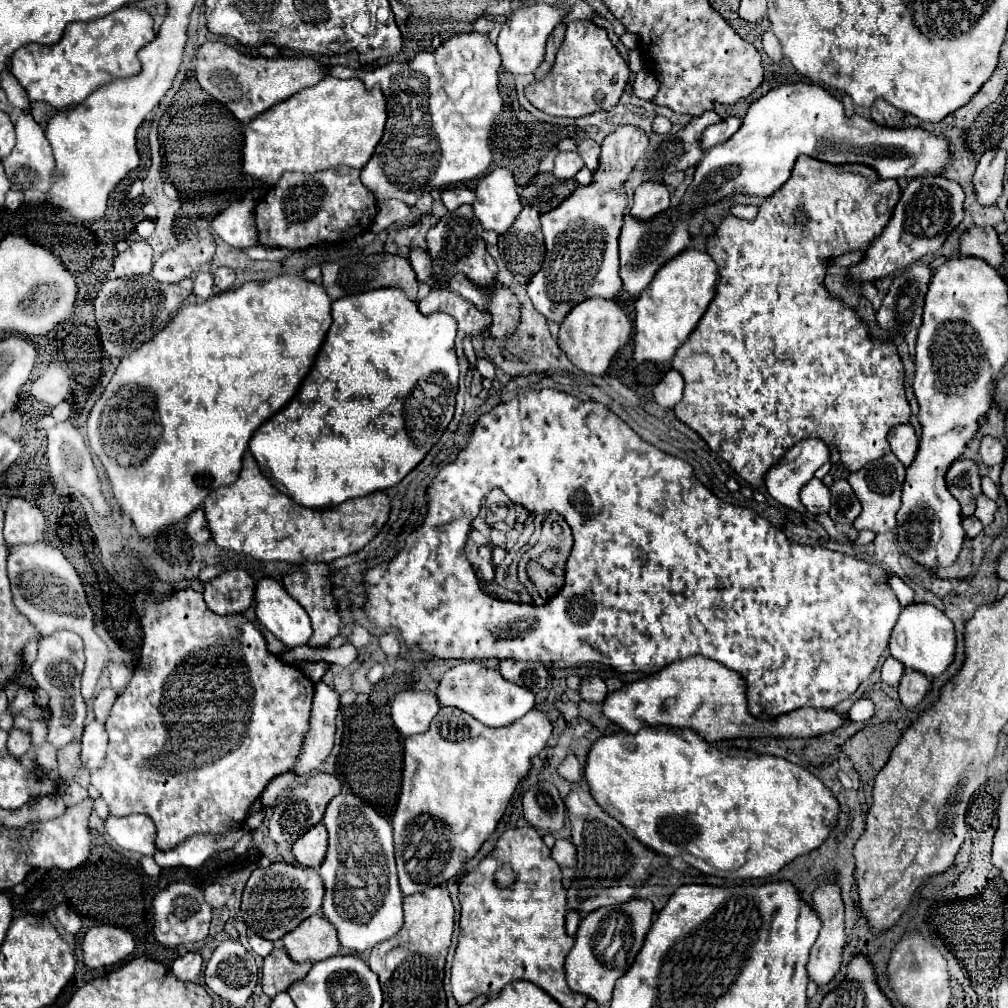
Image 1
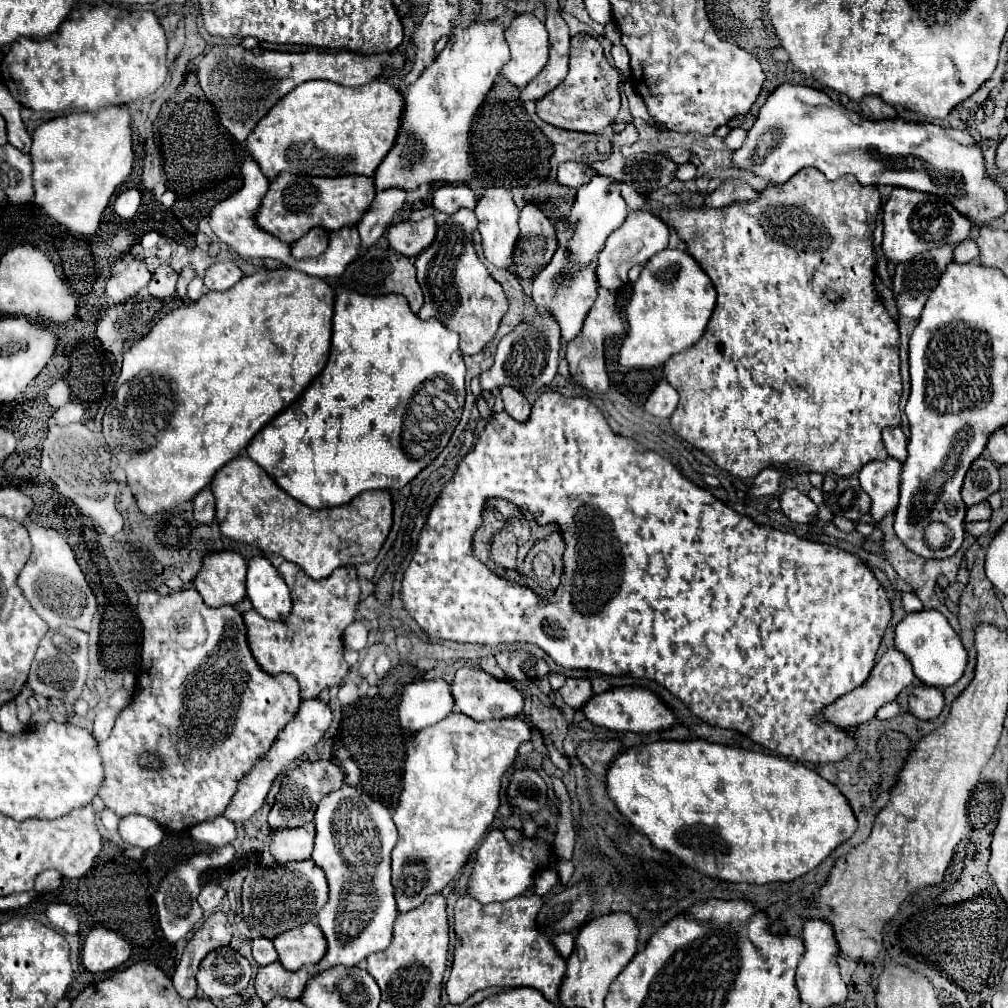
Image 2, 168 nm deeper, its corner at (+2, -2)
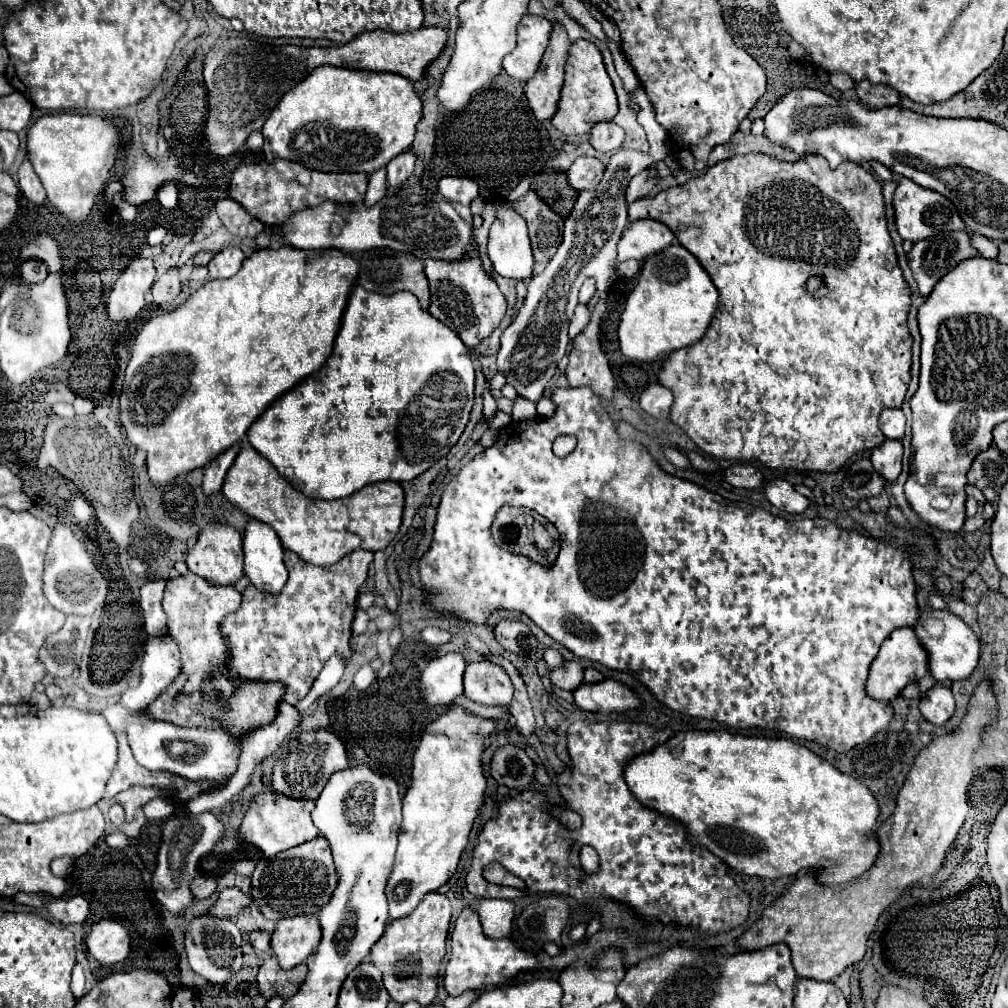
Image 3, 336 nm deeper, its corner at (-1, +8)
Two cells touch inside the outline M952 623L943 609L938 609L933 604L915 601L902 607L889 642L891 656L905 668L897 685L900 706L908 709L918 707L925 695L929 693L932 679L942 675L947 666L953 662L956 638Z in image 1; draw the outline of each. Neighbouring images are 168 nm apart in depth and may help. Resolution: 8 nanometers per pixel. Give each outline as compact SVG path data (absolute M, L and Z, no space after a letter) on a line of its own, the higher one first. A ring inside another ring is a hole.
M911 602L900 611L896 627L892 631L889 652L905 669L920 672L926 678L934 679L946 671L955 655L955 629L952 620L933 604Z
M905 669L897 685L897 692L900 697L898 704L908 709L918 707L925 695L929 693L931 681L931 679L921 675L920 672Z

